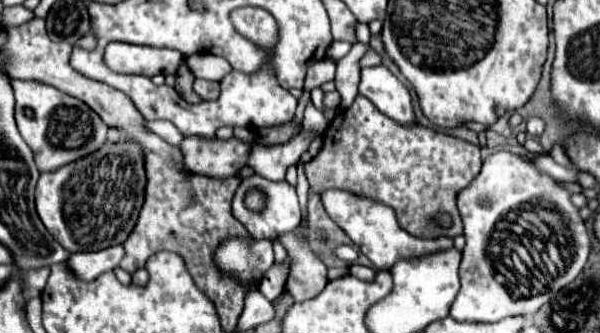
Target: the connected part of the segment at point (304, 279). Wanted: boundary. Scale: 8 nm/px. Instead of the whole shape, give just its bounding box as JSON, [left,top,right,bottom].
[271,222,327,302]

